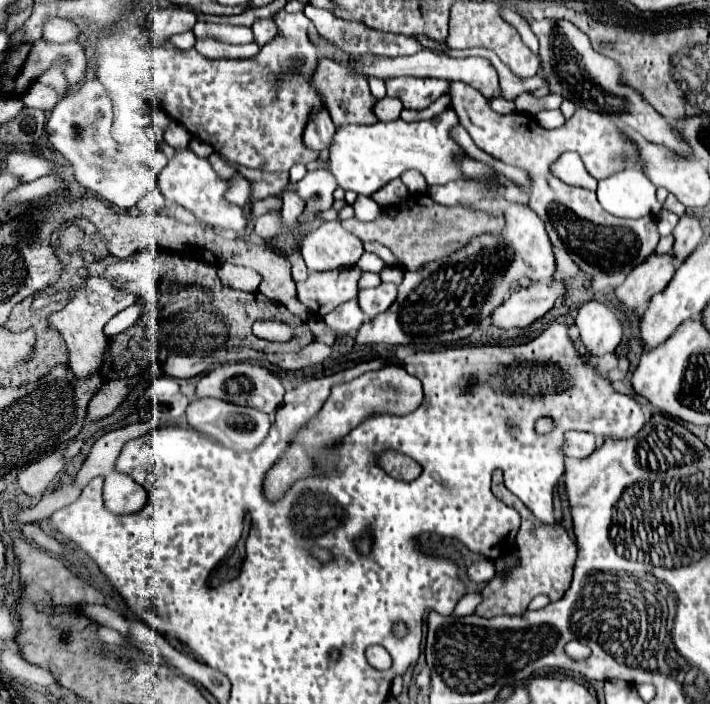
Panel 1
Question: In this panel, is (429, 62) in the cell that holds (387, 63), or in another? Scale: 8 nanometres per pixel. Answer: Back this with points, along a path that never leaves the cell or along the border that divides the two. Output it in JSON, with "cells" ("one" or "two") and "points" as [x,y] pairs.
{"cells":"one","points":[[407,65]]}

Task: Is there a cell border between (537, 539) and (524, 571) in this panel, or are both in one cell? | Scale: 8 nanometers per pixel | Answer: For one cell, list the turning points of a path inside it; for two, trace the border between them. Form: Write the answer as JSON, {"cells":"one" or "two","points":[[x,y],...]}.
{"cells":"one","points":[[539,557]]}

